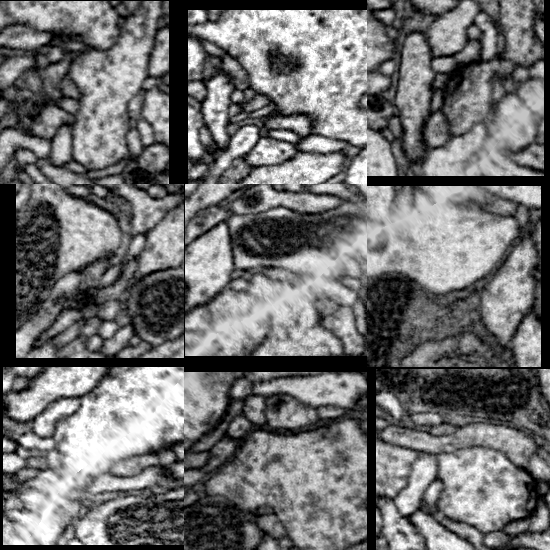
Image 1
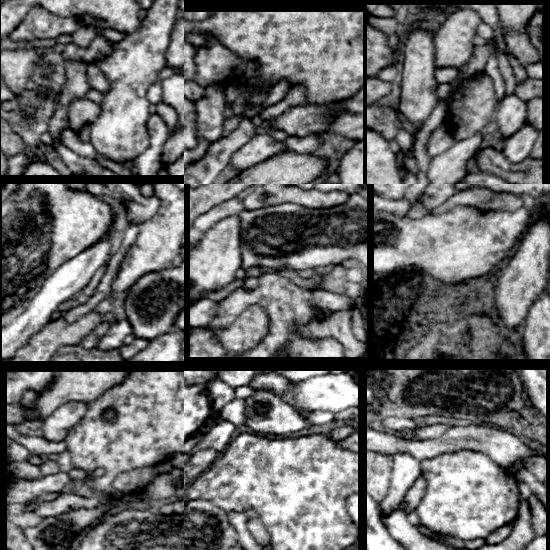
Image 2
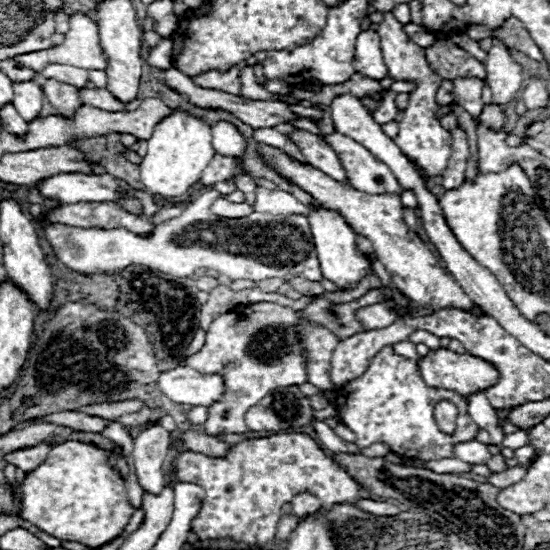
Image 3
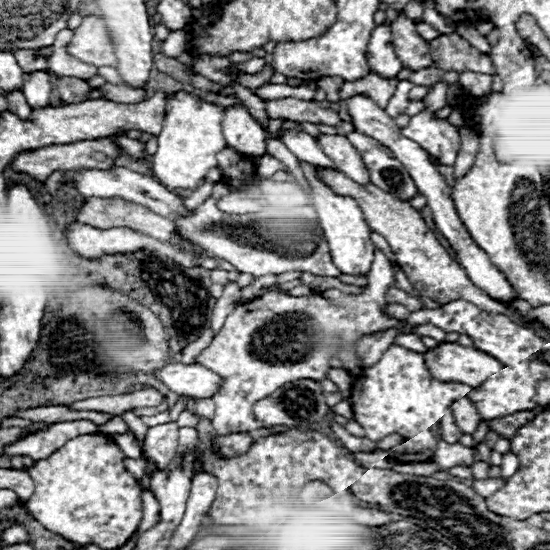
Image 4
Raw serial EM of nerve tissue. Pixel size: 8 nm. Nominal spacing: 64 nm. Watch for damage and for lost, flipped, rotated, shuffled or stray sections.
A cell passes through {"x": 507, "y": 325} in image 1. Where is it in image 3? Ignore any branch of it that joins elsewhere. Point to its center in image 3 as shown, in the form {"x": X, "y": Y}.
{"x": 25, "y": 264}

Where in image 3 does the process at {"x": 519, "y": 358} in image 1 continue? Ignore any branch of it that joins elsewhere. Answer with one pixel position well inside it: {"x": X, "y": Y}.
{"x": 7, "y": 334}

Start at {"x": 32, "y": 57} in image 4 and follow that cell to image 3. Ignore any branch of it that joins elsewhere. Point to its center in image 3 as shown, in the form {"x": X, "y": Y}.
{"x": 14, "y": 72}

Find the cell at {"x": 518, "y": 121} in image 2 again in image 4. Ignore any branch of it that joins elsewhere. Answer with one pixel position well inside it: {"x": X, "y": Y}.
{"x": 36, "y": 87}

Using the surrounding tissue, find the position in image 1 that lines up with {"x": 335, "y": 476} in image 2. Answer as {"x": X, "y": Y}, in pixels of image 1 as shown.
{"x": 349, "y": 472}

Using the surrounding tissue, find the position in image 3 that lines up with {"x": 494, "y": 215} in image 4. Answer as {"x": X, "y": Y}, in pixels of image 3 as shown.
{"x": 483, "y": 221}

